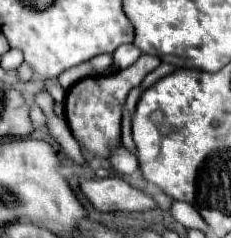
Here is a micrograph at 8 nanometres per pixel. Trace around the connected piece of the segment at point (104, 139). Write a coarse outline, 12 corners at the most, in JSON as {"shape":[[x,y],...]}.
{"shape":[[155,55],[73,85],[73,137],[109,157],[127,93],[159,67]]}

